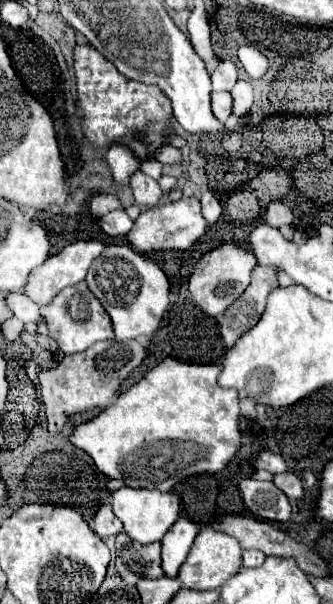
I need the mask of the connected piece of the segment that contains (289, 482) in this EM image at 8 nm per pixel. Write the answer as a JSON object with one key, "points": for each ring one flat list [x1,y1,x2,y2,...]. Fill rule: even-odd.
{"points":[[288,472,288,474,278,474,278,476,274,476,272,480,274,480,274,484,276,484,290,500,300,500,300,498,304,496,302,480,300,480,296,474,292,474,292,472]]}

